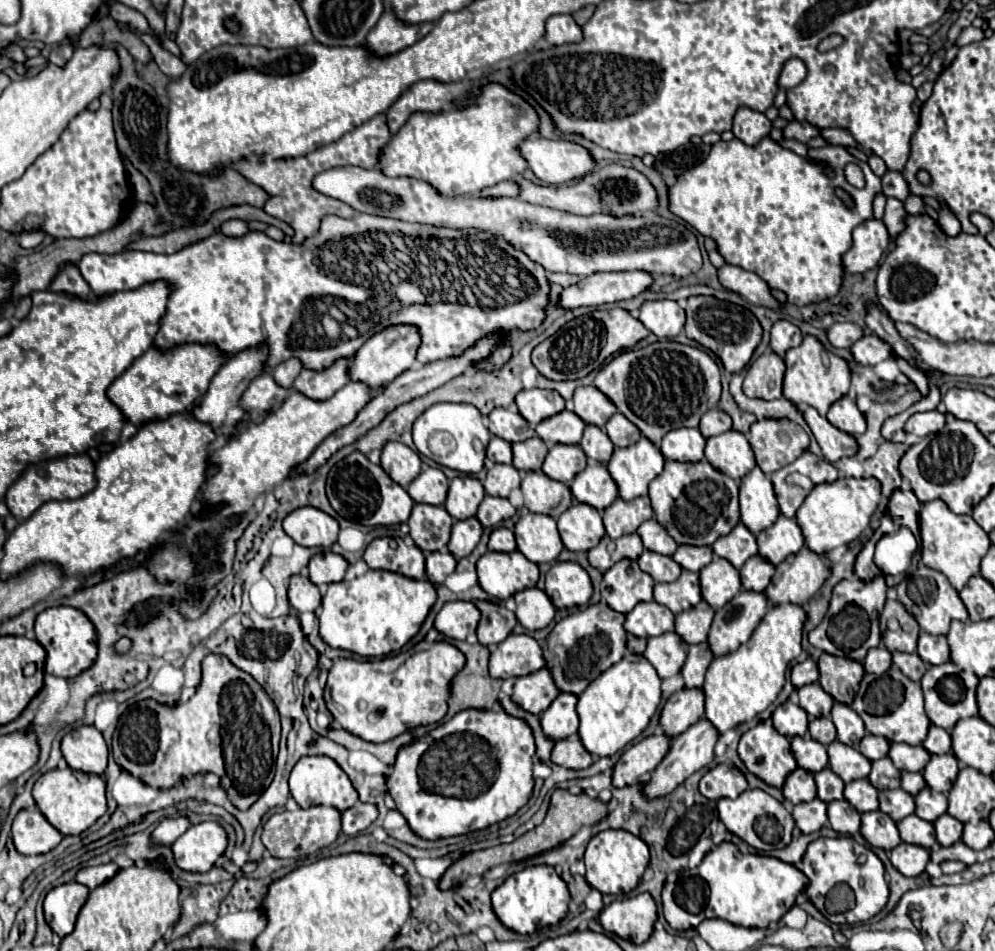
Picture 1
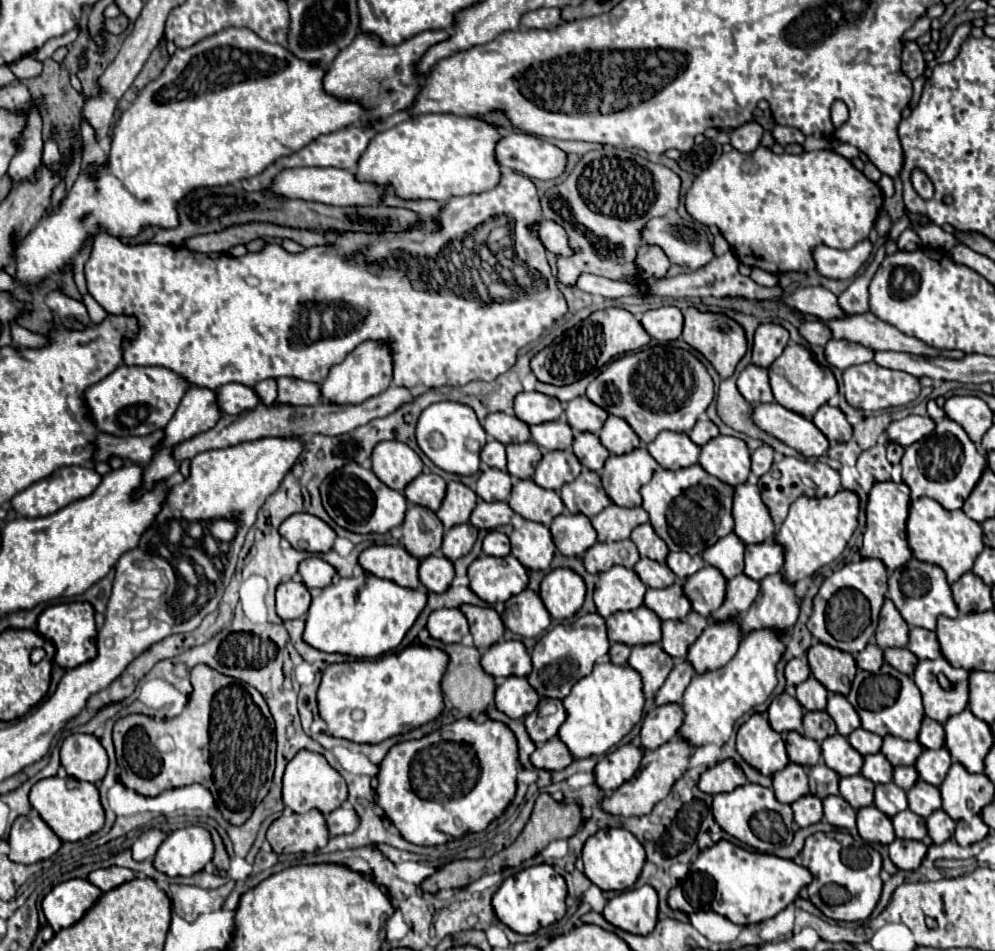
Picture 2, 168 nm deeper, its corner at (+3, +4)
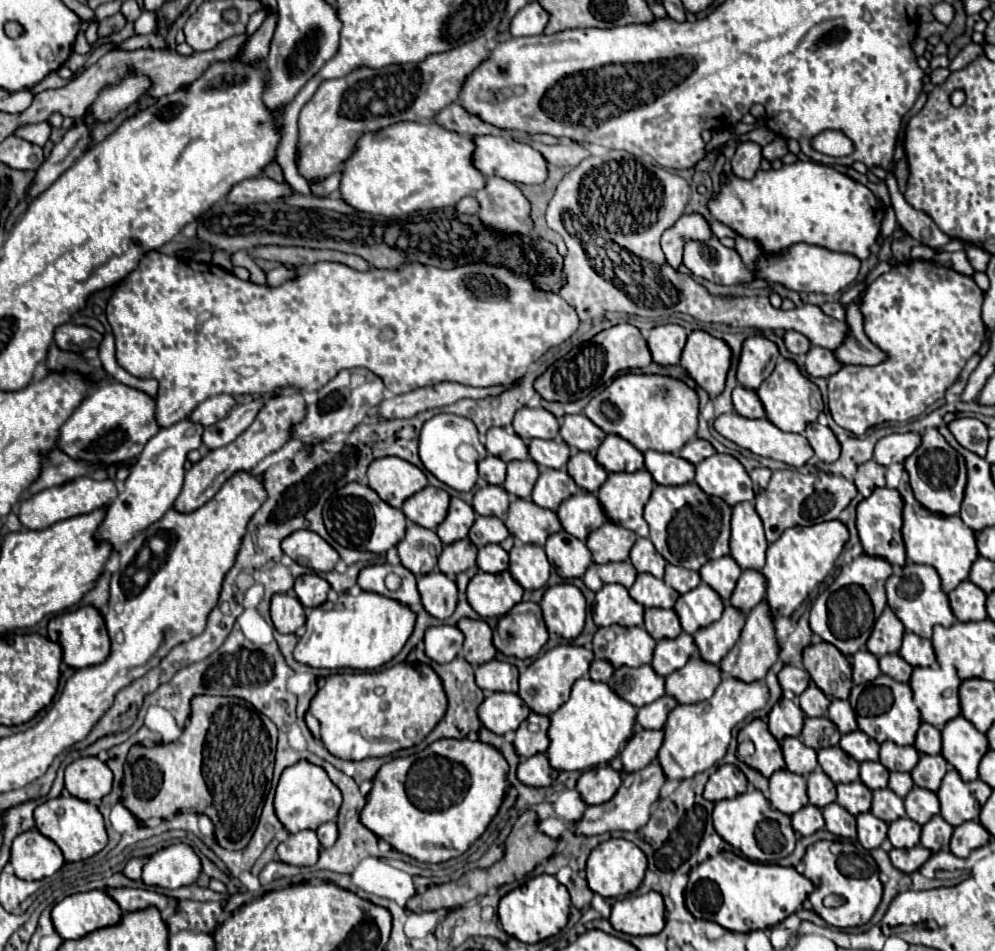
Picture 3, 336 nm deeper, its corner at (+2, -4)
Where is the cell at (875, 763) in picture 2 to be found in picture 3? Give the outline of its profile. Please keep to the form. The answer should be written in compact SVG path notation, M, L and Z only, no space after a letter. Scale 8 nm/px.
M864 761L860 765L860 779L868 789L884 789L888 787L888 775L890 771L882 765L882 763L874 763L874 761Z

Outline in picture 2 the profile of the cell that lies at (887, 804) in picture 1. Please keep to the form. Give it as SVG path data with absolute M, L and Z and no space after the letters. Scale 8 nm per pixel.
M885 783L885 785L875 785L875 807L883 811L885 815L893 817L899 811L907 809L907 795L901 787L895 783Z

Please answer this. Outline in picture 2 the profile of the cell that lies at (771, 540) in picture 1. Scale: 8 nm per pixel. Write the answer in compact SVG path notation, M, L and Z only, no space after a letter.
M769 539L761 545L747 545L743 573L753 581L761 581L767 575L775 575L781 571L783 553L785 553L785 549L781 545L777 545L773 539Z

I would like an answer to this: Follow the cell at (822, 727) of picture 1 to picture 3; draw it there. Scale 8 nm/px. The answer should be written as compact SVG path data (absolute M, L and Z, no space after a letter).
M808 717L804 721L802 741L804 741L804 745L812 747L814 751L820 751L824 747L838 745L840 731L834 727L834 723L828 717L816 717L816 719Z

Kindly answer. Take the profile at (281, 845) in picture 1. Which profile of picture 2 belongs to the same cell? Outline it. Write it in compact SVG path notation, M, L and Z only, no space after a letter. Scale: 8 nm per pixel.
M285 811L267 831L267 841L275 853L313 853L329 841L325 815L307 811L301 817Z

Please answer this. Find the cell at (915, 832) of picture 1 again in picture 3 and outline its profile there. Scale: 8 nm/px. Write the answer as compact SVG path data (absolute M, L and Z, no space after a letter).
M902 817L902 819L896 819L894 823L890 823L888 839L892 841L894 847L910 849L920 843L920 831L922 831L922 827L918 823L914 823L908 817Z

